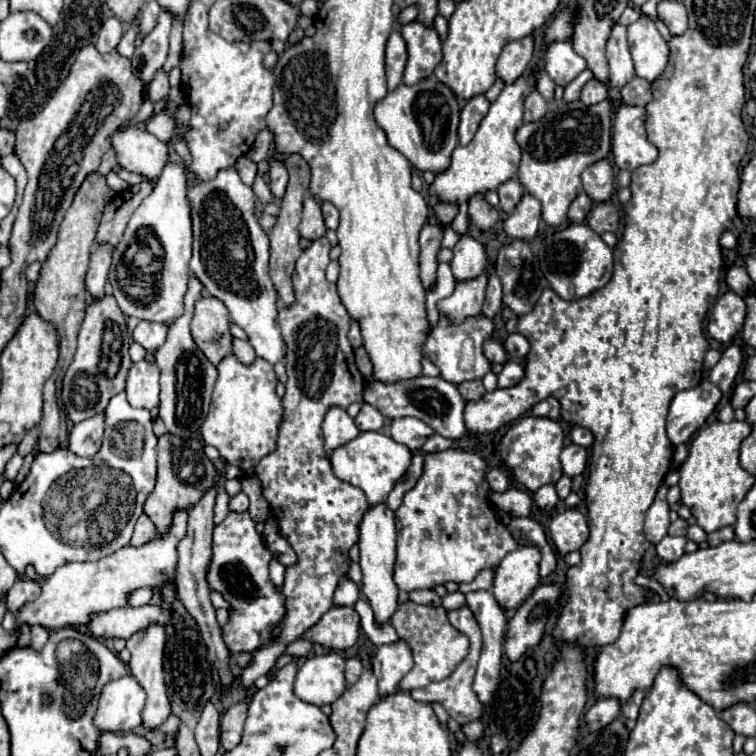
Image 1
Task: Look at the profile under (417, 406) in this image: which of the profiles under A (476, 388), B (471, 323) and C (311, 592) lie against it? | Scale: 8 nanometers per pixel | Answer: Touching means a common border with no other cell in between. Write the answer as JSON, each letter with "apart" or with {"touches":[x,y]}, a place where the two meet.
{"A":{"touches":[460,394]},"B":{"touches":[448,381]},"C":{"touches":[363,390]}}

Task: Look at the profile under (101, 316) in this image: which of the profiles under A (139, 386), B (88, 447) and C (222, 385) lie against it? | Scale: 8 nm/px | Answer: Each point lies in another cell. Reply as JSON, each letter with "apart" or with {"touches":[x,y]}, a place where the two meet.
{"A":{"touches":[127,376]},"B":{"touches":[87,417]},"C":"apart"}

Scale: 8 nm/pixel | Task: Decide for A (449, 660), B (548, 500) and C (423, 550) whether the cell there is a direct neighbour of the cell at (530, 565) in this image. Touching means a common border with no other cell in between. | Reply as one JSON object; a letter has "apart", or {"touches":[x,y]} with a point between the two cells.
{"A":"apart","B":"apart","C":{"touches":[505,555]}}

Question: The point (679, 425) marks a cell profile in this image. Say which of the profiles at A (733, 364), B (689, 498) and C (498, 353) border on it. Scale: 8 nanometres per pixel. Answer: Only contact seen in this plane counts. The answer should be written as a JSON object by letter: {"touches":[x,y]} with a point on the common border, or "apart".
{"A":{"touches":[714,385]},"B":{"touches":[696,432]},"C":"apart"}

